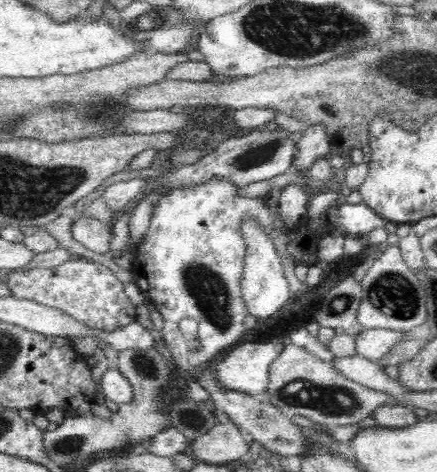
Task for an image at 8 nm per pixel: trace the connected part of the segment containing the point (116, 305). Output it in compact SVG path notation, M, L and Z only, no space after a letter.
M74 257L54 268L11 269L7 287L11 294L58 308L71 318L98 331L115 332L136 320L136 305L124 293L122 282L108 267L83 257Z

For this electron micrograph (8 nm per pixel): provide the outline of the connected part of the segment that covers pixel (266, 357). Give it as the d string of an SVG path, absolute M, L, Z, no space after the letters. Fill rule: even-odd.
M246 342L228 352L217 365L218 381L224 388L260 395L269 384L270 364L284 350L284 344Z

